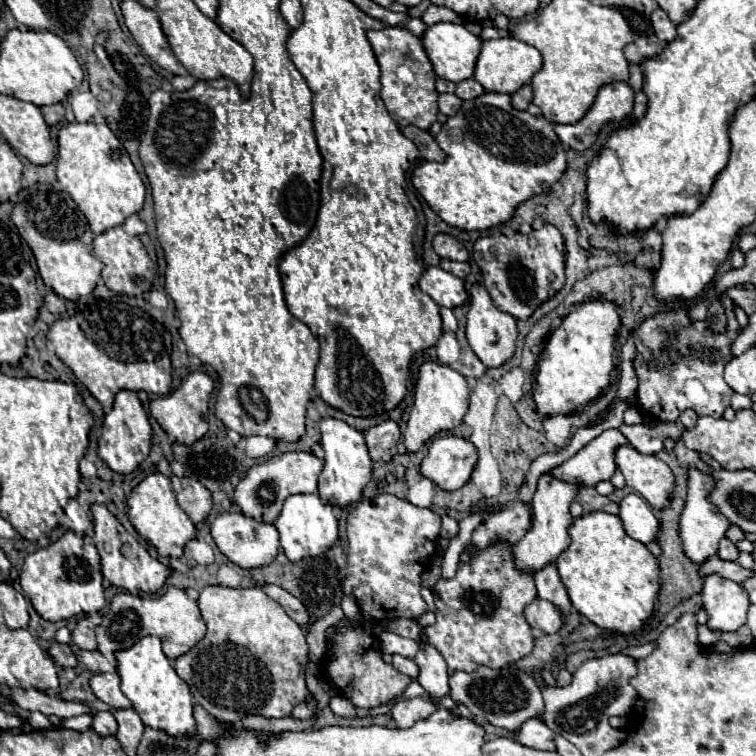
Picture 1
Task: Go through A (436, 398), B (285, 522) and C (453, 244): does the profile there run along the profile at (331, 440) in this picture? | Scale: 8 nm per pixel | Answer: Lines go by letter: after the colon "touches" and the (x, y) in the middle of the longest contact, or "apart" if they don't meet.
A: apart
B: touches (327, 501)
C: apart

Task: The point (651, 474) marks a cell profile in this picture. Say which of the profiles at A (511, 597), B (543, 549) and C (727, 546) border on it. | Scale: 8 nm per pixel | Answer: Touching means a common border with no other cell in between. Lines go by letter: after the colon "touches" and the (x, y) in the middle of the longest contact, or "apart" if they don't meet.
A: apart
B: apart
C: apart

